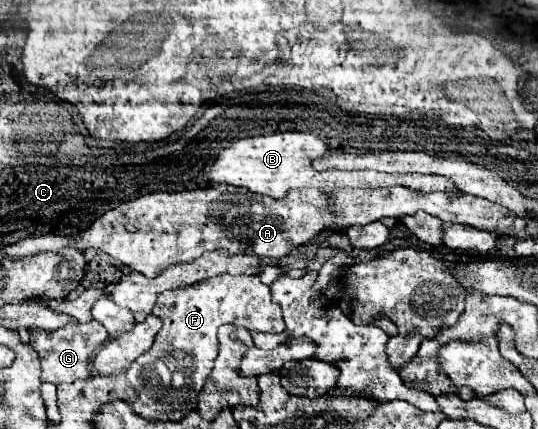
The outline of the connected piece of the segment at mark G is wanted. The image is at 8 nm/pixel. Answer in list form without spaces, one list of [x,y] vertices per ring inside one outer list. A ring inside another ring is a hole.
[[[98,321],[68,323],[66,327],[60,327],[56,331],[32,329],[30,339],[32,339],[32,349],[38,353],[42,363],[42,381],[60,385],[60,383],[72,383],[76,379],[86,379],[92,375],[90,359],[96,353],[96,349],[108,339],[108,331]]]

